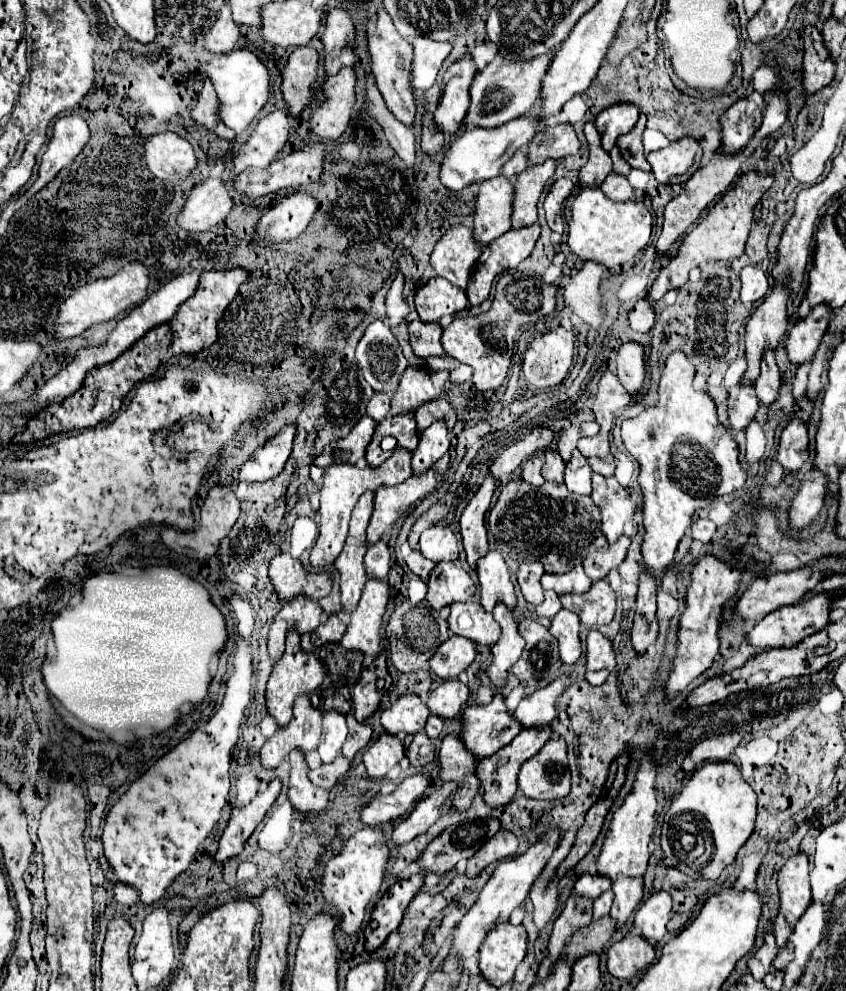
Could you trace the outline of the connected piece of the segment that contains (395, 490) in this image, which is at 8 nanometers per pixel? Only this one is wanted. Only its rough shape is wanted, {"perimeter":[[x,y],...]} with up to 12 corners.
{"perimeter":[[437,470],[379,486],[367,528],[377,542],[437,488]]}

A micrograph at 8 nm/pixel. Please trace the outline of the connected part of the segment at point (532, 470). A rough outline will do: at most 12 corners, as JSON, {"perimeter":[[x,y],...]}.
{"perimeter":[[533,456],[525,462],[521,478],[531,486],[541,486],[543,458]]}

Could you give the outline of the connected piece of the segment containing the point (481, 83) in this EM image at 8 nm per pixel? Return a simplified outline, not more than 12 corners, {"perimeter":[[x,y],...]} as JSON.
{"perimeter":[[551,54],[473,78],[463,126],[497,128],[529,114]]}

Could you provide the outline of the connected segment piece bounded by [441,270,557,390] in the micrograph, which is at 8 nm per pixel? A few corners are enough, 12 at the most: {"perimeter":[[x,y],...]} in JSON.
{"perimeter":[[507,270],[489,312],[455,318],[445,352],[497,390],[523,326],[555,310],[557,286]]}

